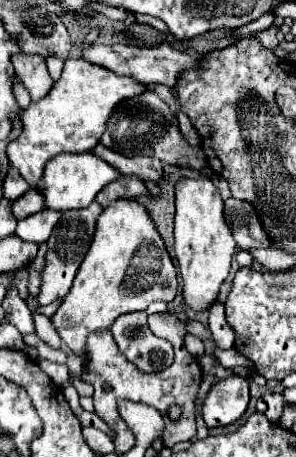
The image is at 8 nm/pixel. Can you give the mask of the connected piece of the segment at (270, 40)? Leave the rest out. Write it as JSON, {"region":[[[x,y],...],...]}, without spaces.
{"region":[[[273,24],[271,28],[267,28],[267,30],[263,30],[263,32],[257,32],[257,34],[253,34],[253,38],[257,38],[265,48],[269,48],[269,50],[275,50],[275,48],[279,48],[279,40],[277,40],[277,32],[279,32],[279,28]]]}

